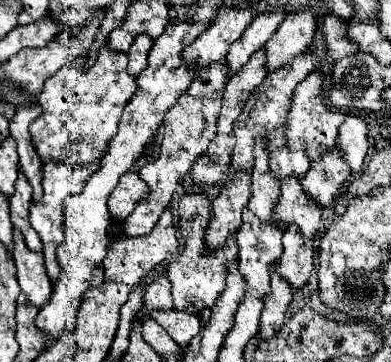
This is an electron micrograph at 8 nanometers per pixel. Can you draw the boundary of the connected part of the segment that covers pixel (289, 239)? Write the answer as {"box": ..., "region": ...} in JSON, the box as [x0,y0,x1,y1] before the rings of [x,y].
{"box":[277,225,313,291],"region":[[[291,225],[283,235],[283,255],[277,271],[293,285],[293,291],[299,291],[313,273],[313,241],[305,239],[297,225]]]}

